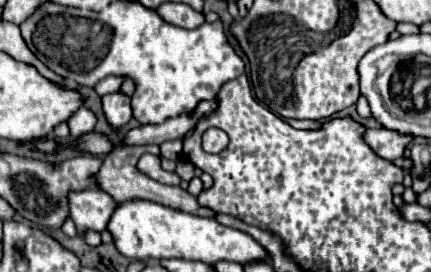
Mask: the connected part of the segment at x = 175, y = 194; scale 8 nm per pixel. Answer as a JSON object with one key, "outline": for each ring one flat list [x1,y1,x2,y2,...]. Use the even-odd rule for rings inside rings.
{"outline":[[145,144,145,146,127,146,127,148,121,148,121,150,115,150,111,152,105,160,103,160,103,166,99,170,99,174,95,176,101,190,105,190,107,194,111,194,119,204,123,200,151,200,151,202,157,202,157,204,163,204,163,206,169,206,169,208,175,208,175,210,181,210,181,212,189,212,189,214,197,214,197,216,209,216,213,218,213,210,209,208,201,208,197,204,197,198,191,196,187,190,179,188,179,186,167,186,167,184,159,184,157,180,151,180,149,176,141,174,137,170,137,160,141,154,145,152,159,152,159,146,157,144]]}

